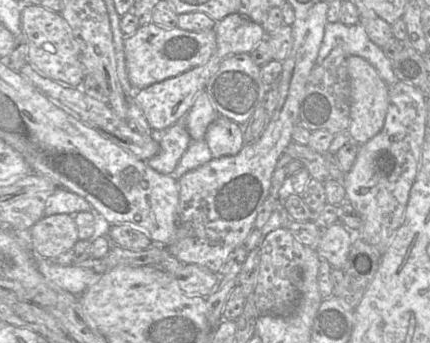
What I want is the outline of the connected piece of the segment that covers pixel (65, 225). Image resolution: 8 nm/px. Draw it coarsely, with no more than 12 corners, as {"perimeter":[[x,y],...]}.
{"perimeter":[[74,215],[43,216],[30,229],[31,251],[55,259],[78,239]]}

